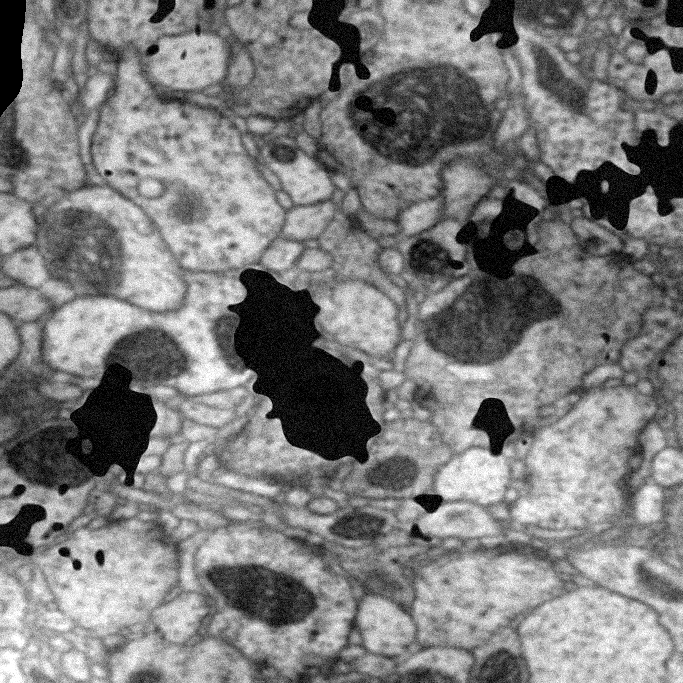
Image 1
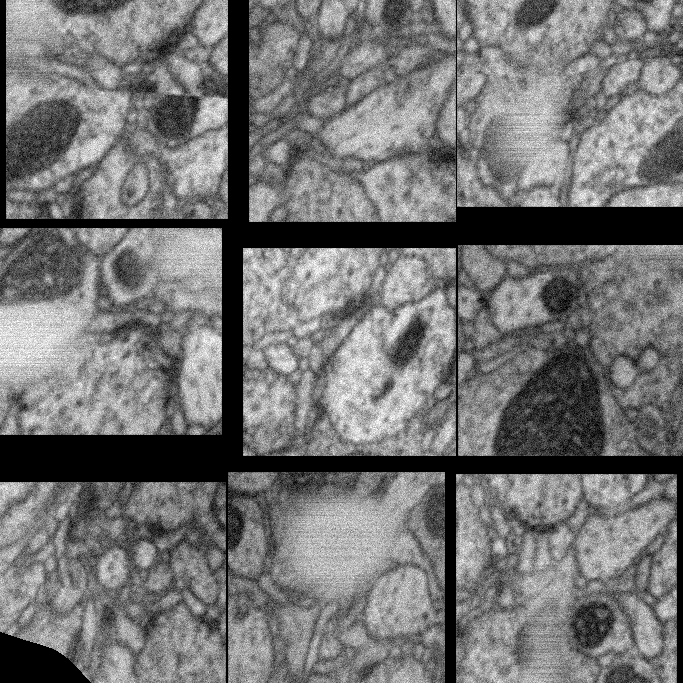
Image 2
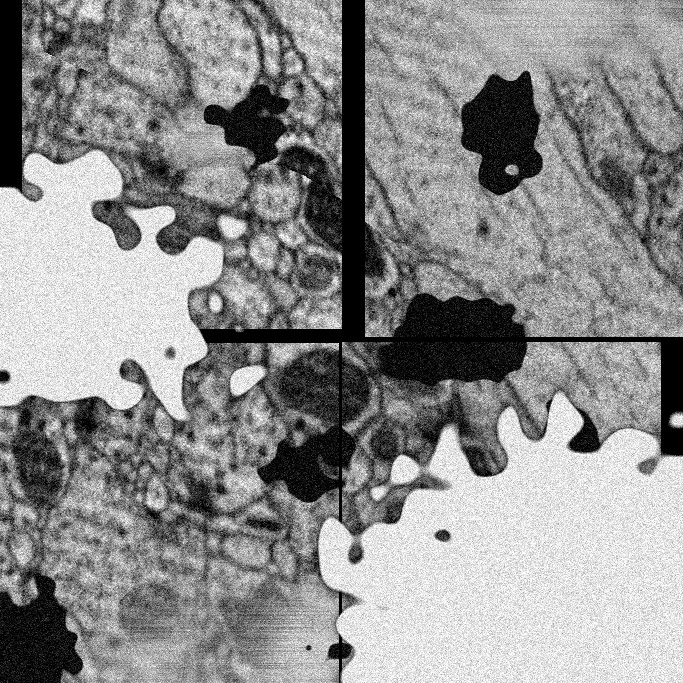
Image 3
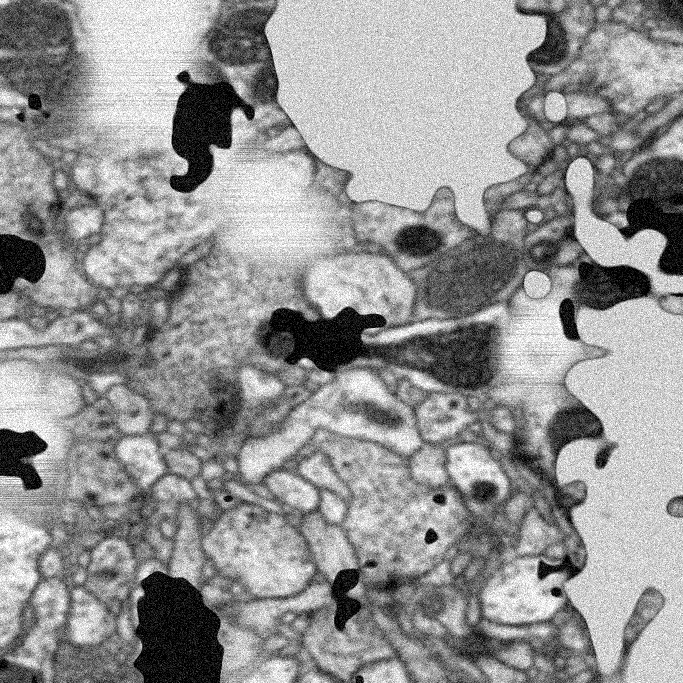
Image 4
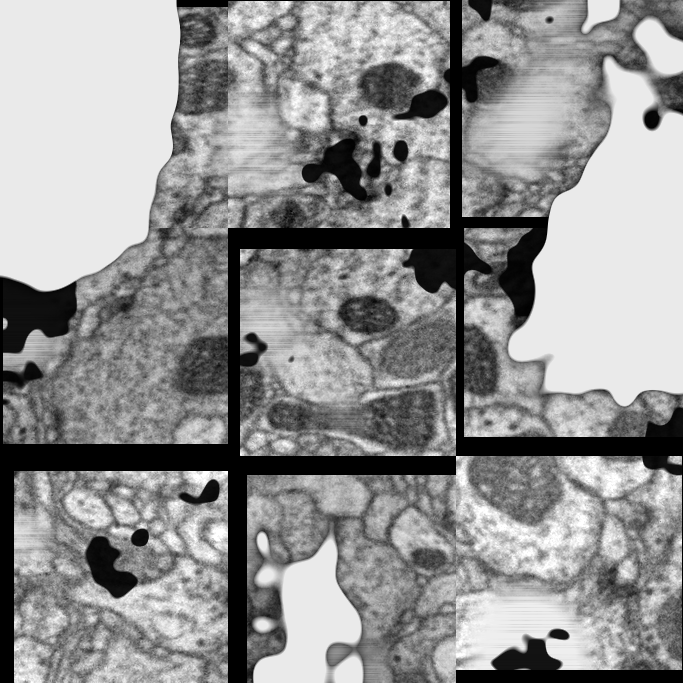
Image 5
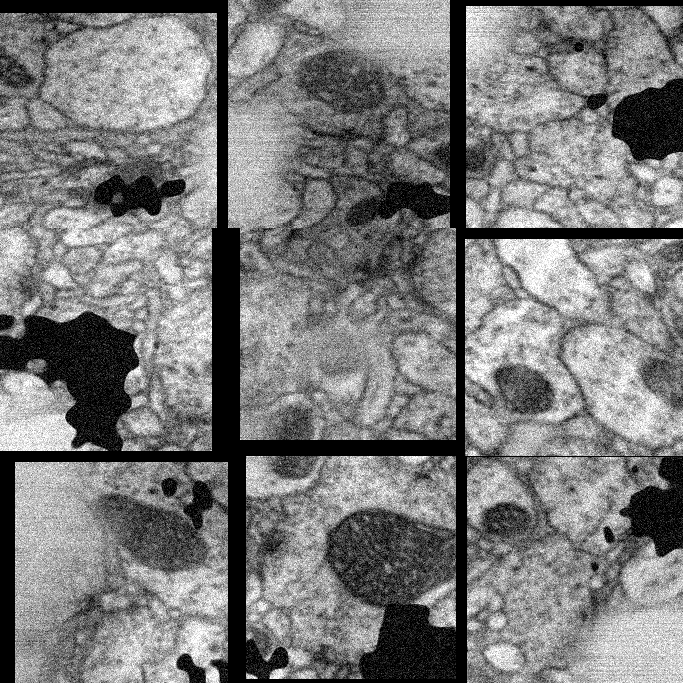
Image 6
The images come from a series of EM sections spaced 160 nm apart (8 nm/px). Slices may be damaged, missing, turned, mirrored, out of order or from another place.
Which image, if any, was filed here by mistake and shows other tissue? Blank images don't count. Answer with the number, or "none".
3

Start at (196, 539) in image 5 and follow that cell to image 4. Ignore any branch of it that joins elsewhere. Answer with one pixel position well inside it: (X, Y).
(356, 404)

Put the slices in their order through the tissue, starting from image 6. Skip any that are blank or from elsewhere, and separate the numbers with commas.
6, 2, 1, 5, 4

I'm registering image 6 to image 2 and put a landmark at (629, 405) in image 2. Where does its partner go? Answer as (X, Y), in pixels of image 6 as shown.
(437, 619)

